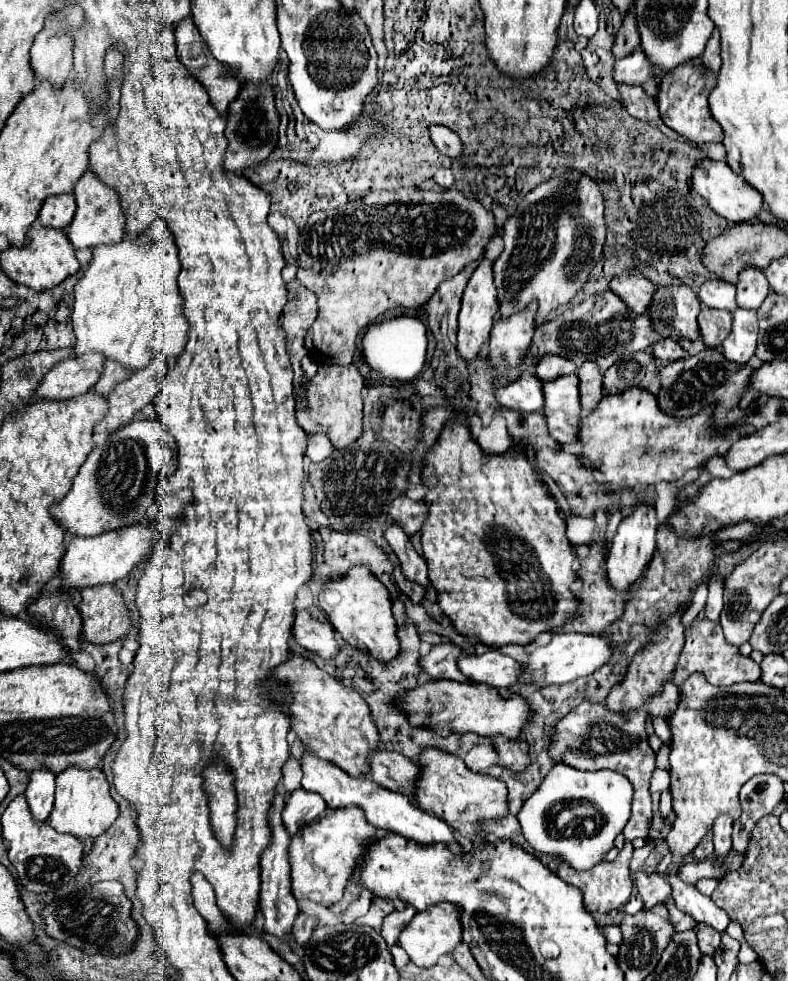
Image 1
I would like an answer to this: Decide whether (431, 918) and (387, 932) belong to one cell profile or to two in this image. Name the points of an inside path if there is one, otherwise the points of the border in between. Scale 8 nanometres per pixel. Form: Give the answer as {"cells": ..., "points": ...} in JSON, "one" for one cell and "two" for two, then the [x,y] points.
{"cells":"two","points":[[397,944],[399,934],[401,934],[401,932],[409,925],[409,922],[411,922],[411,920],[415,917],[415,914],[418,911]]}

